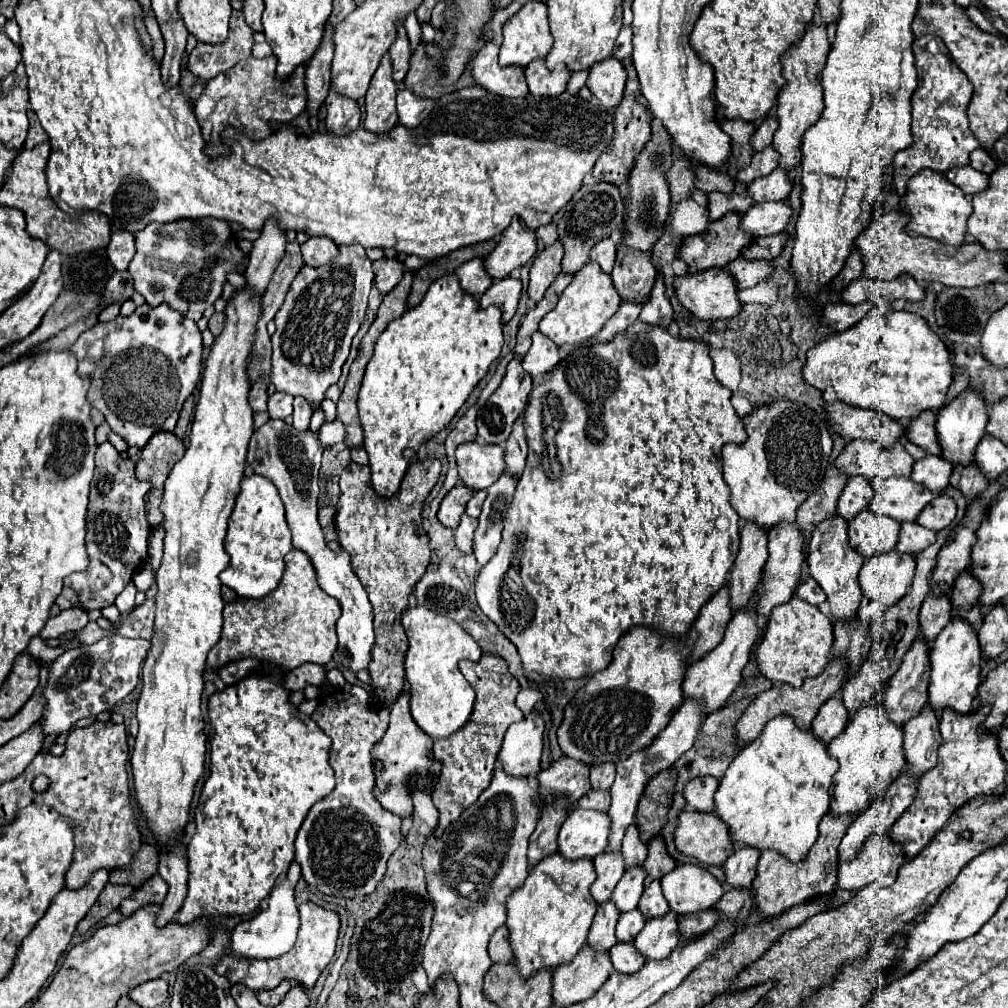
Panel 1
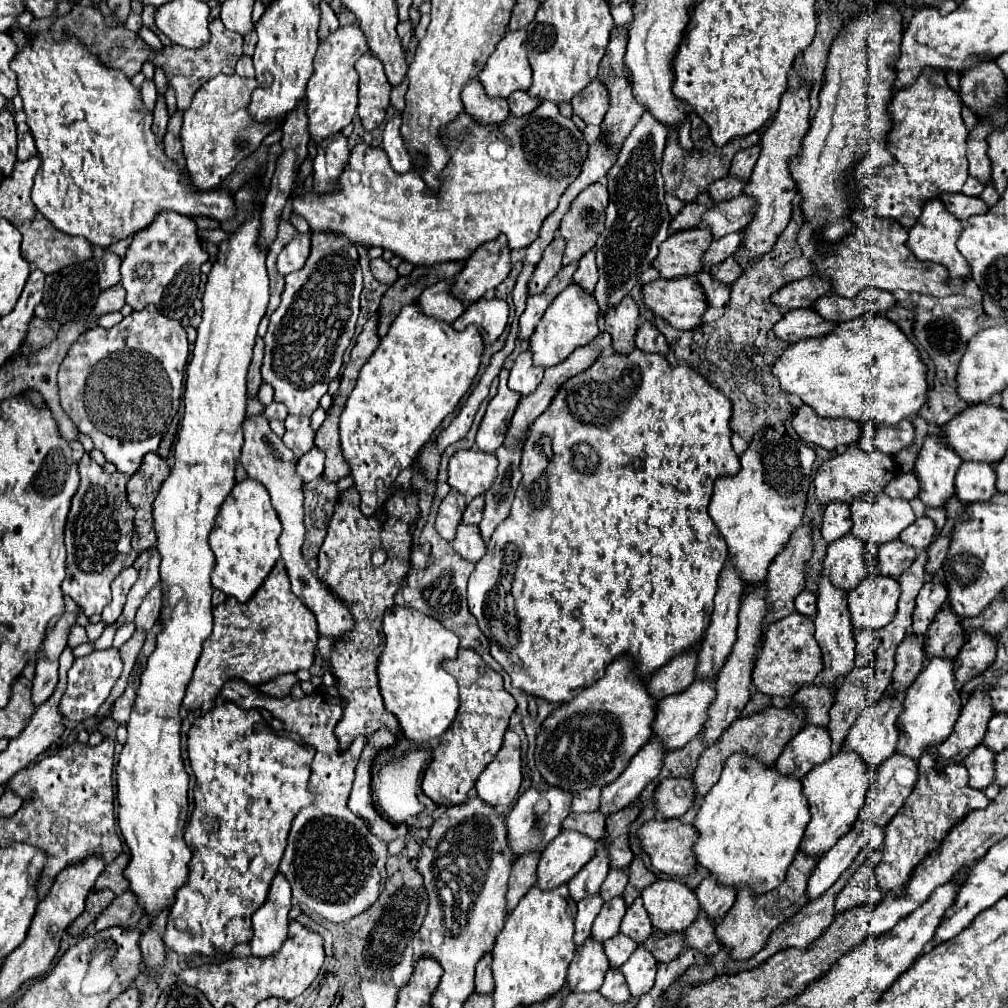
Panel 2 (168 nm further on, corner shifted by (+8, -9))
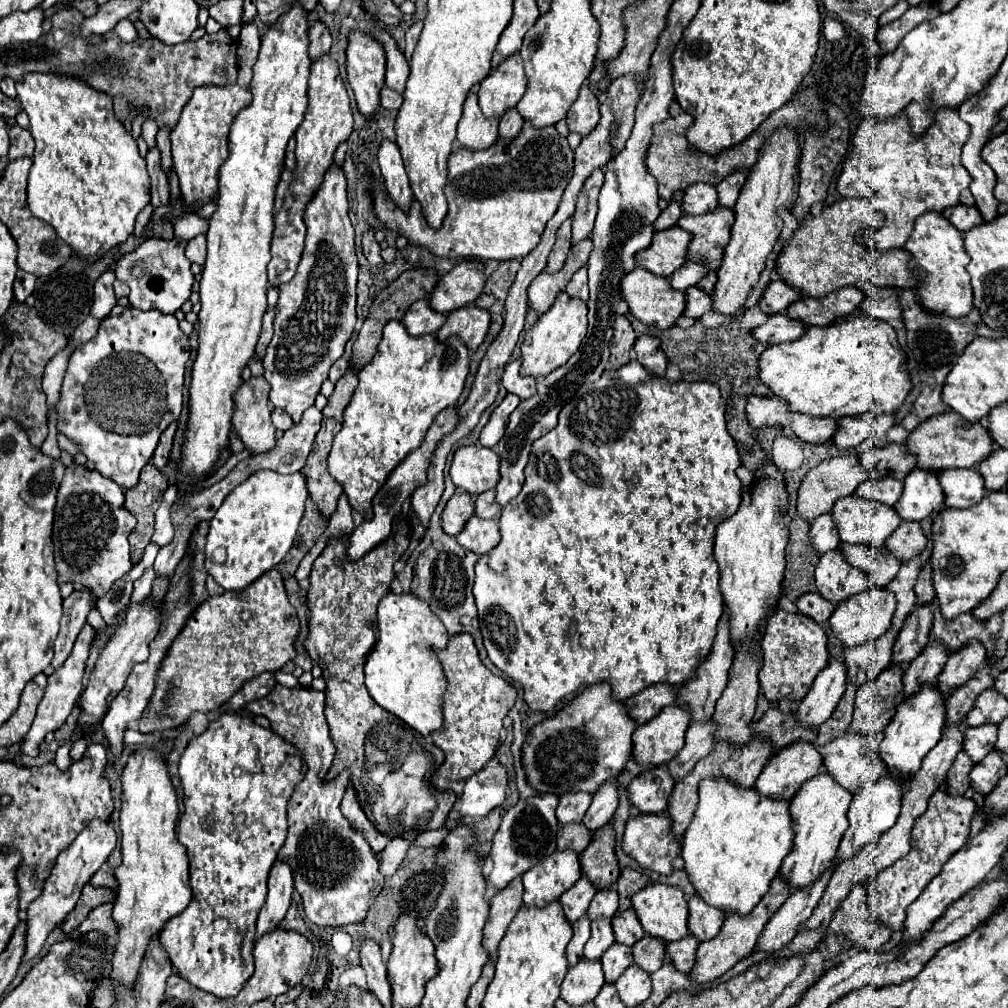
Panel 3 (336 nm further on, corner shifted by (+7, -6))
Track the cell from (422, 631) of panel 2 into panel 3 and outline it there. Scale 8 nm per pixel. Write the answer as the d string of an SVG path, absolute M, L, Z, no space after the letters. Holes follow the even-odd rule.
M388 593L378 603L378 637L374 643L374 651L368 653L364 667L366 689L380 707L400 717L420 735L430 735L432 731L442 727L442 695L446 691L446 679L432 647L446 647L446 643L448 643L448 633L442 621L430 611L428 603L424 603L424 599L418 599L412 593L402 593L402 595Z

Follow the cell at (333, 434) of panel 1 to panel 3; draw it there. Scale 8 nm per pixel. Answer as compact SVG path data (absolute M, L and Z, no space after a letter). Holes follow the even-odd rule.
M256 471L252 473L244 483L240 483L230 495L224 499L222 507L216 511L214 519L210 521L208 541L206 541L206 571L214 577L218 585L222 585L226 591L242 591L250 583L254 583L260 575L274 569L290 551L298 523L304 515L304 501L308 497L304 475L302 473L290 473L280 475L274 471Z

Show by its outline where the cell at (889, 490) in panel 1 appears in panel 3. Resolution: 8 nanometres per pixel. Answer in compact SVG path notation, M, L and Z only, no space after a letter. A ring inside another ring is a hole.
M858 495L842 497L830 511L834 525L838 527L842 543L868 545L872 549L884 547L884 541L902 525L894 507L876 505L860 499Z

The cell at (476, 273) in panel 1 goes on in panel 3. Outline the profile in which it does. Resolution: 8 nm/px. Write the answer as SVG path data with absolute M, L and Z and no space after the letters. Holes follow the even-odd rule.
M420 299L416 301L408 313L404 315L402 323L404 327L408 329L410 335L414 337L420 337L420 335L432 335L440 329L440 325L444 325L446 317L442 313L436 313L426 299Z

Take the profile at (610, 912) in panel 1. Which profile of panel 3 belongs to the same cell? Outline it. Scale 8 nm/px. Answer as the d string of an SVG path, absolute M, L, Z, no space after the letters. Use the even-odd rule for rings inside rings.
M580 959L576 965L568 969L562 983L560 999L564 999L572 1007L578 1007L594 1001L602 985L604 985L604 973L600 961Z

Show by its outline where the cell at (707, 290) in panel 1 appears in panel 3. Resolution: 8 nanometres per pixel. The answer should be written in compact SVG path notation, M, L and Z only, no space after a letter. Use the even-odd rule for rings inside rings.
M642 267L632 269L630 273L624 275L624 279L620 279L620 295L628 303L632 317L642 321L644 325L654 325L654 327L658 325L658 329L672 327L674 321L682 315L684 303L686 303L686 295L680 291L672 291L668 279L656 277L648 271L644 271Z

